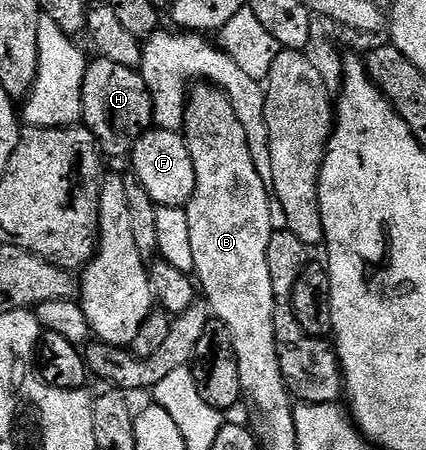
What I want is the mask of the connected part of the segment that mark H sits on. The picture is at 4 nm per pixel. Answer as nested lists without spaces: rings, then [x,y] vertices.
[[[99,56],[92,59],[85,70],[81,86],[82,123],[95,136],[95,143],[108,157],[130,157],[133,146],[152,127],[155,119],[153,88],[147,85],[139,68],[121,66],[118,62],[109,62],[109,58]]]

